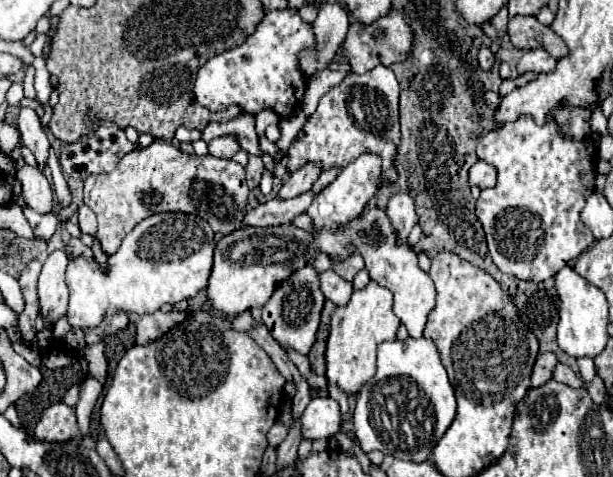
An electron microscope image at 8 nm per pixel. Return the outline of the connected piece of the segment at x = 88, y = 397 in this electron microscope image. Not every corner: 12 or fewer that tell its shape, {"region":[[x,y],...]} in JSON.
{"region":[[91,377],[81,385],[75,412],[83,436],[103,384]]}

